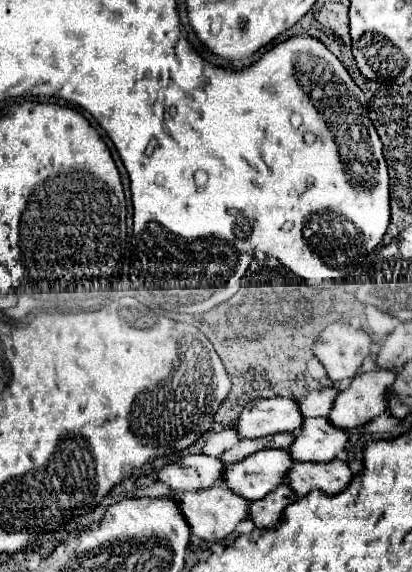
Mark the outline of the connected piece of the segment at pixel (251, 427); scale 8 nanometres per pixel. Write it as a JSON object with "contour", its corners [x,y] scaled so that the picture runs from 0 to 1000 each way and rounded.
{"contour":[[[670,692],[631,696],[602,706],[587,717],[573,748],[587,766],[636,766],[680,755],[723,759],[723,748],[733,748],[733,734],[738,731],[718,699]]]}

